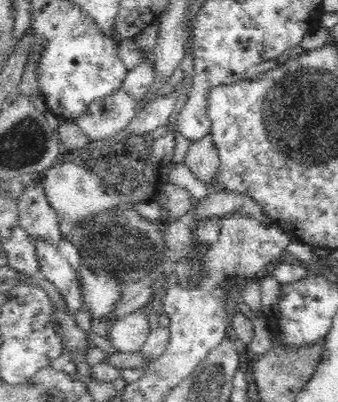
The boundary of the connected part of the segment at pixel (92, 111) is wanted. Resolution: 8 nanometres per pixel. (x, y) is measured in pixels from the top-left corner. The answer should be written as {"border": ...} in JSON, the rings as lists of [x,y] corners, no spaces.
{"border":[[[119,89],[106,98],[89,104],[88,110],[71,122],[77,124],[89,138],[89,143],[99,143],[117,136],[132,123],[140,111],[138,102]]]}

